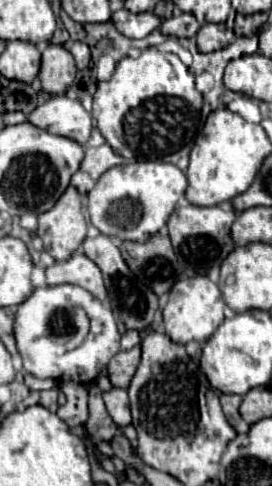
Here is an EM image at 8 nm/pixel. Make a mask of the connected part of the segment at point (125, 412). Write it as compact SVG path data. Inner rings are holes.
M114 387L112 391L104 393L104 403L116 425L120 425L120 427L130 425L130 421L132 421L130 419L130 401L128 401L128 393L124 389Z

